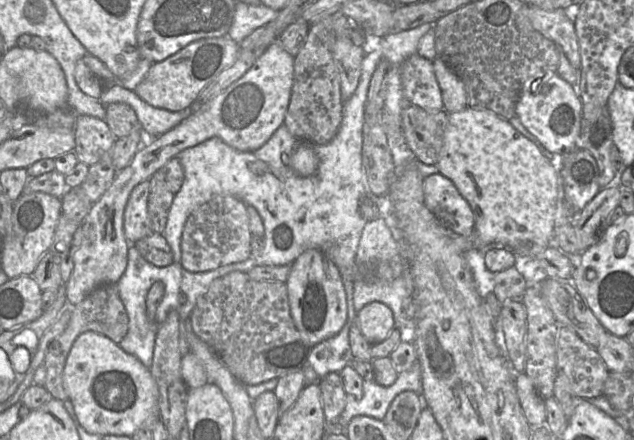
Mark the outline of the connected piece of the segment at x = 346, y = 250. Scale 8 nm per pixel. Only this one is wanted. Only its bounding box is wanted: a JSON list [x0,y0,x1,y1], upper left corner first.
[161,23,439,386]

